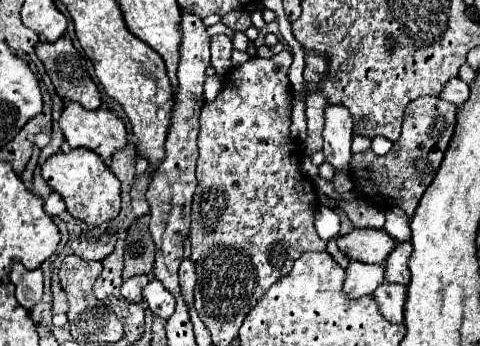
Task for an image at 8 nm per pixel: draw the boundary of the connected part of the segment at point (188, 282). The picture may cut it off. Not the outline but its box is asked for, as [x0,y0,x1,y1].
[178,259,196,305]

